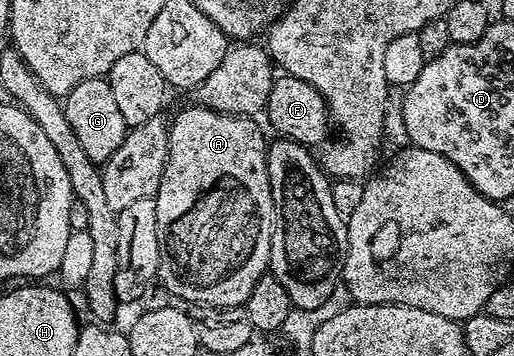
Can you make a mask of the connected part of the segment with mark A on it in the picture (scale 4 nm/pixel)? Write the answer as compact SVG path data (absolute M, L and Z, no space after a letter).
M200 105L183 109L175 118L170 118L167 131L167 162L161 175L159 189L155 192L157 203L157 239L161 243L161 263L158 280L175 297L191 305L212 305L218 309L237 309L246 306L249 291L257 287L257 279L268 272L271 264L271 237L275 234L275 200L271 194L271 176L267 166L268 138L263 138L258 120L249 117L238 117L232 113L218 113Z

